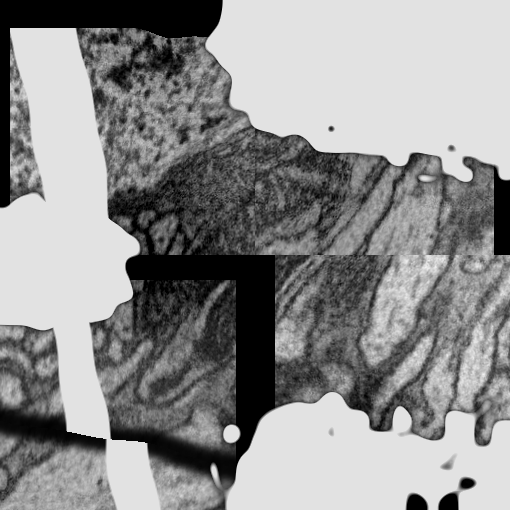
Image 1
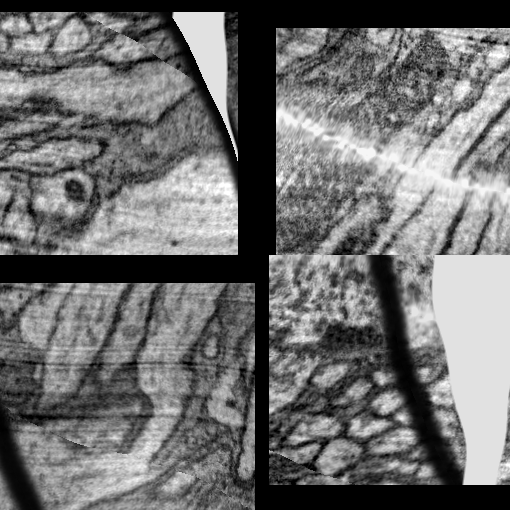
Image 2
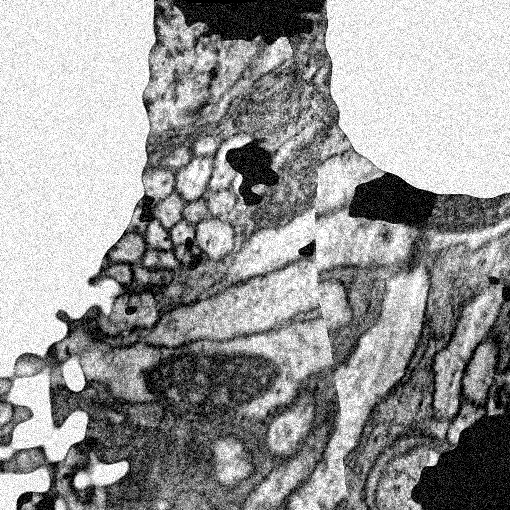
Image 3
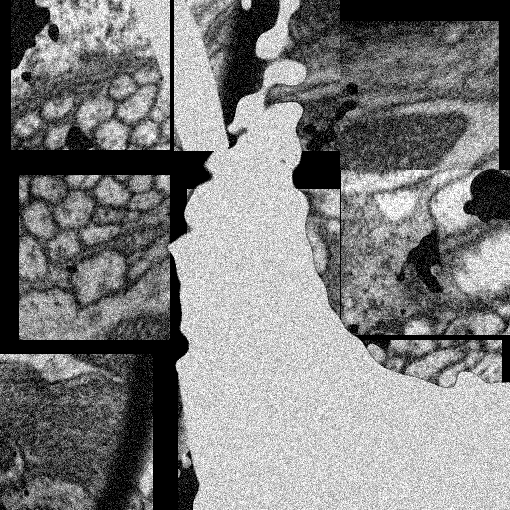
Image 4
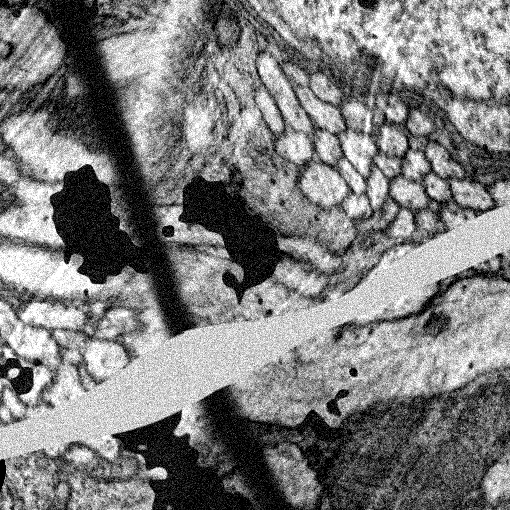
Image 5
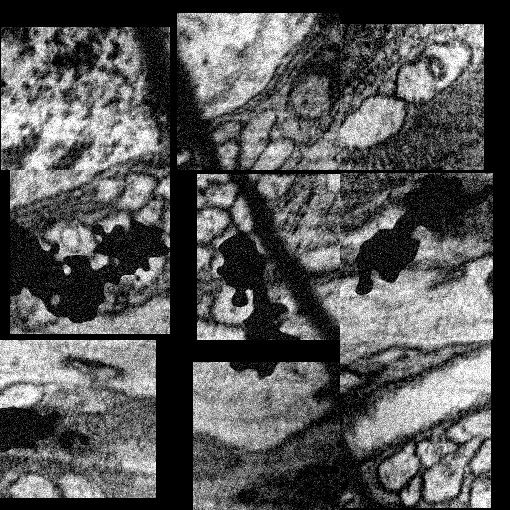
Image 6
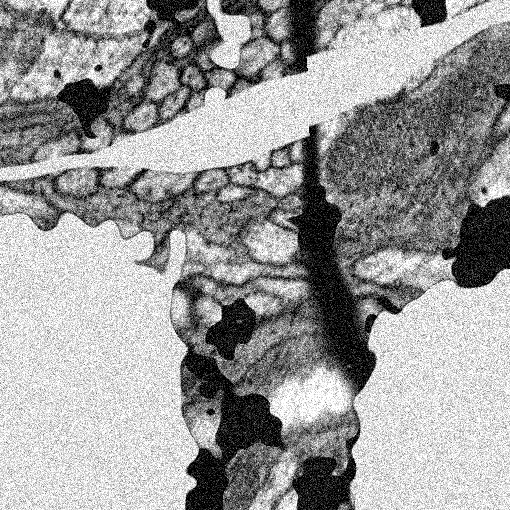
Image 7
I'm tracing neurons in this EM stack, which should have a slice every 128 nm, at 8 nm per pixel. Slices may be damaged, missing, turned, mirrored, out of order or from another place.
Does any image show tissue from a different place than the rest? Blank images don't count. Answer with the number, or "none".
none

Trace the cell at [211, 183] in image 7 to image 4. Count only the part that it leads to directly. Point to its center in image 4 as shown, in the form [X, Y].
[66, 244]

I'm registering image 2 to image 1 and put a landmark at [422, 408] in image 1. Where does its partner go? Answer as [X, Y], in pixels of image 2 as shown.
[219, 389]

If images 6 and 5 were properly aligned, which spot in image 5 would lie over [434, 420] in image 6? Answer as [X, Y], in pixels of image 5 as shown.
[114, 298]

